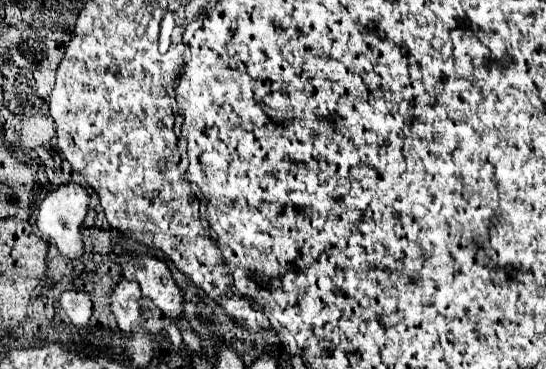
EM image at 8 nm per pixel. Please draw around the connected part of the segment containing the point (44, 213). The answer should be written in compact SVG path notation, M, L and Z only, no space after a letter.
M61 184L61 186L49 190L39 206L39 216L37 216L39 232L45 238L55 240L59 252L65 254L67 258L79 258L83 254L83 242L81 242L79 228L89 210L89 202L91 202L91 192L87 188L83 188L81 184Z

